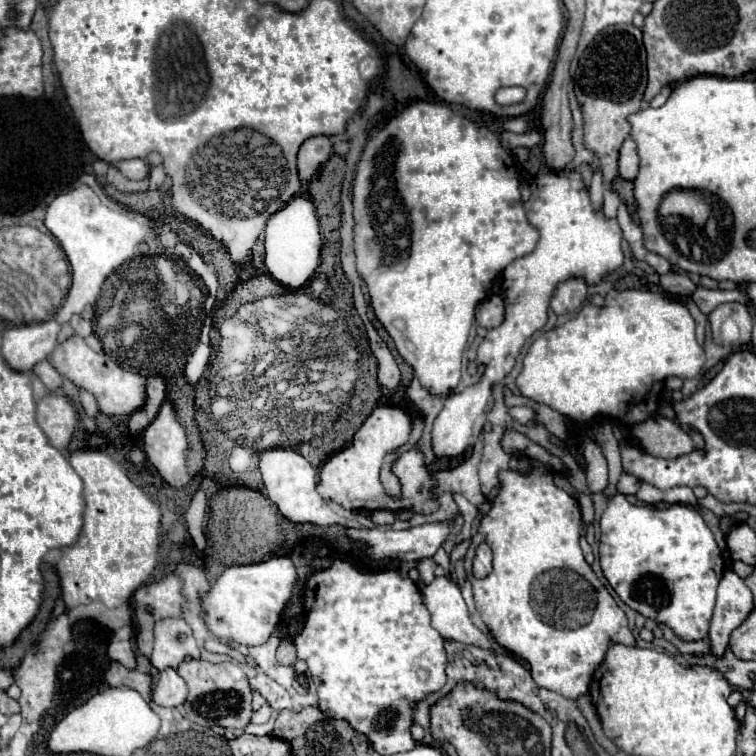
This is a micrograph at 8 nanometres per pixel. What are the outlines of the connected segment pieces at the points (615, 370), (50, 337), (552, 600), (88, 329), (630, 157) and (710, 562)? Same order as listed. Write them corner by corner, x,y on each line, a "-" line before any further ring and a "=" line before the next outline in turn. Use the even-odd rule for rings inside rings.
612,289
606,295
602,307
586,303
574,319
542,333
524,357
516,385
524,397
544,403
580,425
592,423
598,415
628,421
628,425
638,425
650,417
648,401
654,403
656,409
662,391
662,381
666,377
676,375
680,379
690,379
700,373
704,359
702,347
698,345
694,335
694,327
696,323
681,300
662,297
658,293
642,289
-
578,343
586,343
586,355
=
56,319
10,327
2,335
2,357
14,371
30,373
38,361
54,351
58,331
60,323
=
534,467
530,473
502,469
498,471
498,479
500,491
494,497
488,515
482,517
478,533
472,537
472,545
464,557
464,569
474,589
476,609
492,637
530,665
532,679
538,687
556,691
568,699
578,699
588,693
590,679
604,661
608,647
614,643
634,645
634,635
624,611
584,561
580,549
582,515
578,499
556,487
552,471
546,467
-
480,543
488,543
494,553
494,567
484,579
472,575
472,559
=
74,315
72,321
70,321
70,325
74,327
76,335
80,335
80,337
86,337
86,335
92,333
92,323
90,321
84,321
80,315
=
626,139
622,149
620,149
620,159
618,159
618,175
622,179
634,179
638,173
638,155
636,155
636,145
632,139
=
616,493
600,519
600,531
602,573
618,593
618,597
640,615
670,627
682,641
706,639
714,611
716,587
722,579
724,569
716,539
704,523
702,515
688,505
670,505
666,509
652,505
632,505
626,501
626,495

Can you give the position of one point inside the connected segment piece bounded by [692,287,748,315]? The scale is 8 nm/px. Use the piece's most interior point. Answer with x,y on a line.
704,298

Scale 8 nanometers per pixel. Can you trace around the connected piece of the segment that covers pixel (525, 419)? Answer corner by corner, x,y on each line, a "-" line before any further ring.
510,407
508,415
518,423
530,423
534,417
534,411
530,407

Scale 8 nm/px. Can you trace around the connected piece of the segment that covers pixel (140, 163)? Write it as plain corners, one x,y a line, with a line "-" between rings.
128,159
128,161
118,161
114,163
118,167
118,171
128,177
128,179
134,179
134,181
140,181
144,177
148,177
150,173
150,167
144,159

